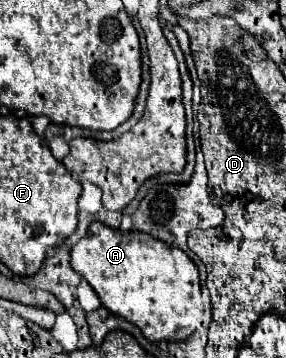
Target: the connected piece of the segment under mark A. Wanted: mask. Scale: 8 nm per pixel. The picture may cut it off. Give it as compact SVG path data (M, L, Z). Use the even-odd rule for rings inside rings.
M93 222L89 226L89 232L71 248L71 266L75 272L79 272L91 288L97 292L101 304L133 322L141 328L143 336L149 342L161 342L161 340L185 340L189 338L199 320L203 318L203 302L201 302L201 288L199 288L199 270L195 262L179 248L169 248L161 240L143 234L143 232L119 232L103 222Z

